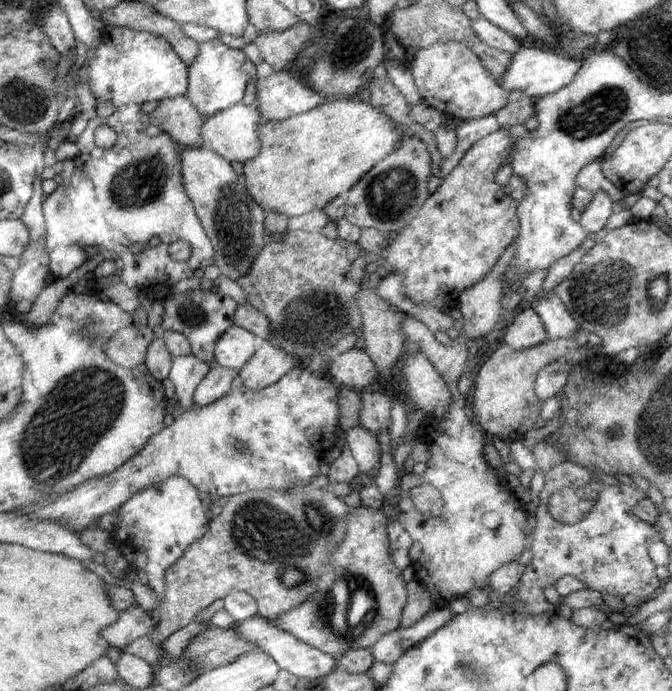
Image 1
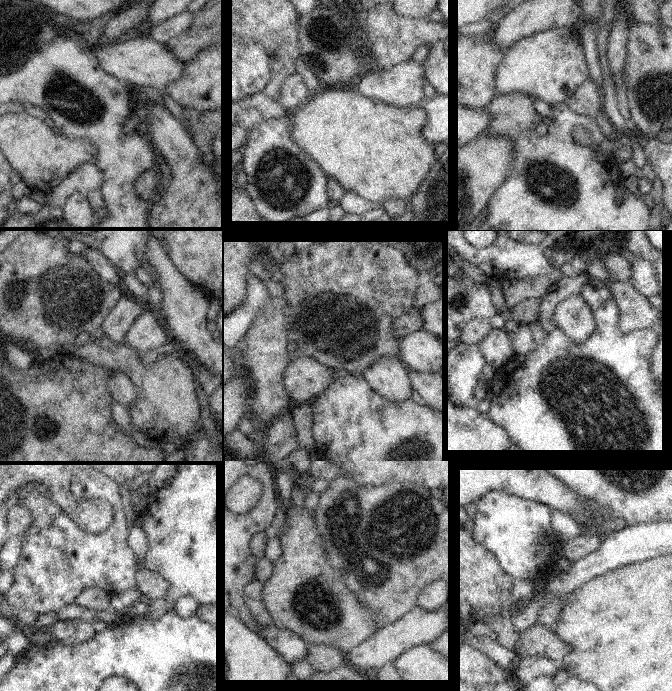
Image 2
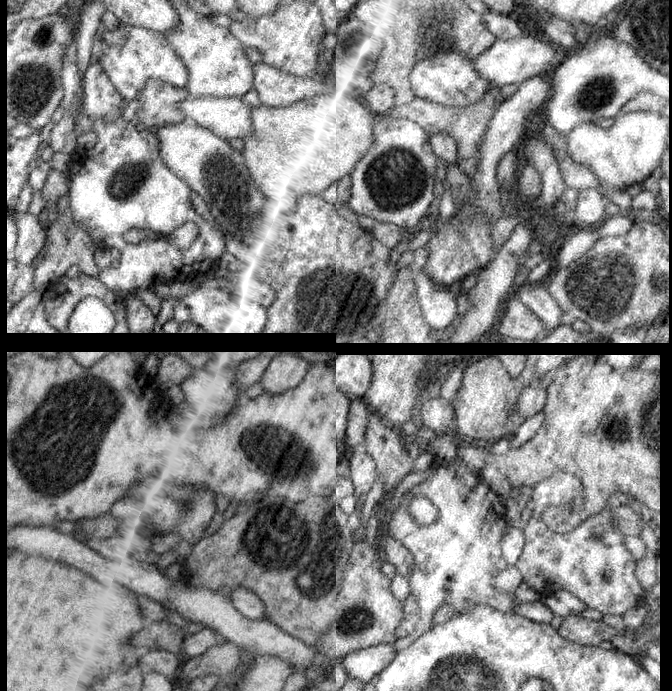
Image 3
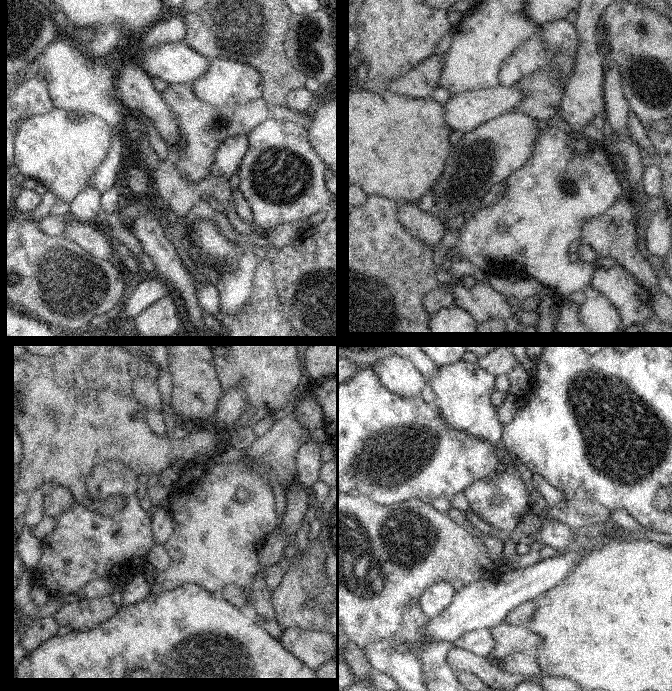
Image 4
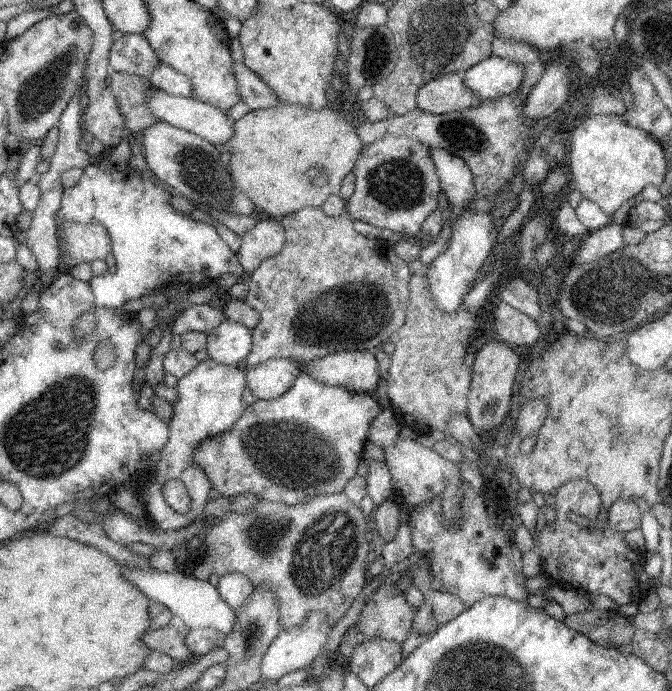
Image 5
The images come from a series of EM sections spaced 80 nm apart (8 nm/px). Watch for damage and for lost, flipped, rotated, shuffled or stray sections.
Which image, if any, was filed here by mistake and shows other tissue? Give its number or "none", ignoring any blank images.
none

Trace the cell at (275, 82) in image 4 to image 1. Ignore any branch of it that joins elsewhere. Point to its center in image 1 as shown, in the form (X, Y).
(431, 21)

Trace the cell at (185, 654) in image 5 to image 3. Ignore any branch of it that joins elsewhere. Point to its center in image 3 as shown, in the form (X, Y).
(165, 636)

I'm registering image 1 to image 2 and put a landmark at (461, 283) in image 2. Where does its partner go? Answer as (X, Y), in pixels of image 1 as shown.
(194, 299)

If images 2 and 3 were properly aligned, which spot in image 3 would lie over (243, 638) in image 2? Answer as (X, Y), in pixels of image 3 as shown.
(419, 653)

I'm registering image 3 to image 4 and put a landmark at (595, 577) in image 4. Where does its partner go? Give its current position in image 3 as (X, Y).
(83, 587)

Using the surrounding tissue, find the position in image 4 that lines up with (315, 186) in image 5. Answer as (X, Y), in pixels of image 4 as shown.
(369, 172)

